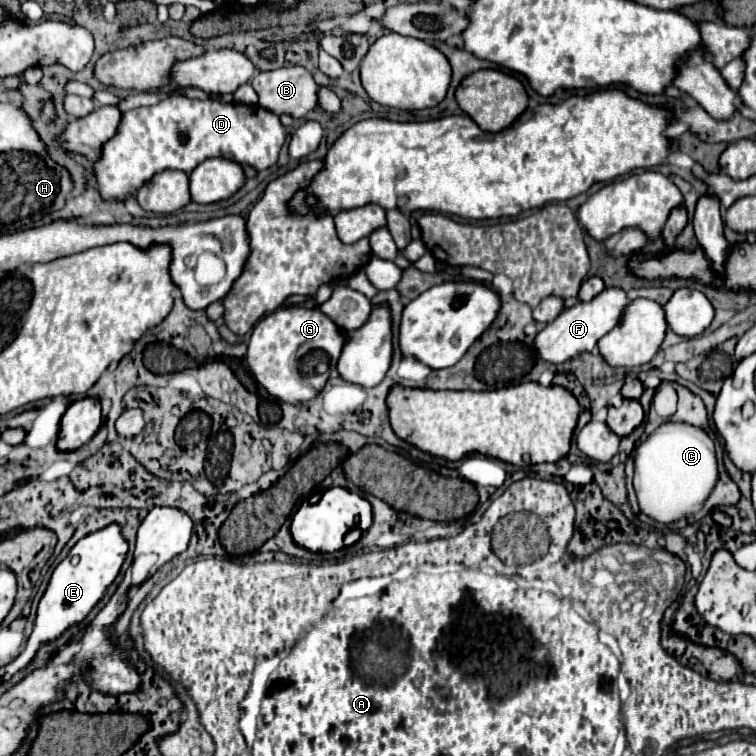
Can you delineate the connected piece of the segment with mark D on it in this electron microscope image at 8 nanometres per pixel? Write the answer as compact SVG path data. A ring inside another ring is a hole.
M171 95L157 105L123 113L119 133L103 145L101 159L95 163L97 187L105 199L125 199L155 173L165 169L191 173L195 165L209 157L225 157L263 171L277 161L285 139L279 117L259 105Z

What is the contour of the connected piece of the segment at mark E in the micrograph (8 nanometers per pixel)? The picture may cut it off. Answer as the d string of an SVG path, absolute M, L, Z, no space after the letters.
M113 523L105 529L99 529L87 537L83 537L79 543L75 543L75 547L55 567L55 571L51 575L51 581L49 581L49 585L39 601L39 607L37 607L37 619L35 619L33 633L31 633L25 649L13 661L13 671L27 667L43 643L59 637L67 627L71 627L73 623L79 623L87 617L87 613L103 597L105 589L115 581L115 577L125 561L125 555L127 555L127 541L121 535L121 527L117 523Z

